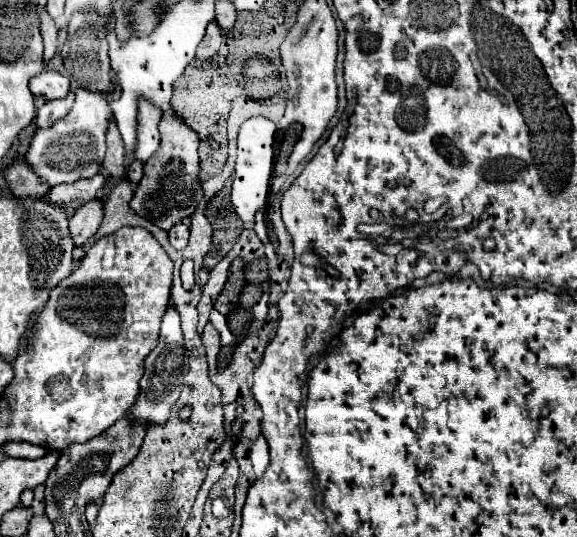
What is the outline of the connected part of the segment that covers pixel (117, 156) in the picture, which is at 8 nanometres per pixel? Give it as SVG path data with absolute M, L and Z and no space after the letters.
M115 118L109 120L109 128L107 128L105 140L107 140L107 152L105 152L103 168L105 168L107 174L121 178L123 172L125 172L125 166L123 166L125 164L125 144L123 144L123 138L119 134Z

